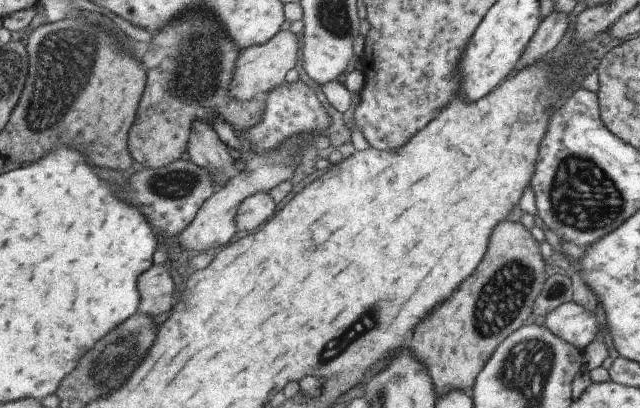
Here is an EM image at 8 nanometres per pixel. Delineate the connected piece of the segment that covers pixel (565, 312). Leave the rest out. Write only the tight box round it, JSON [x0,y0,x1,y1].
[544,301,598,350]

